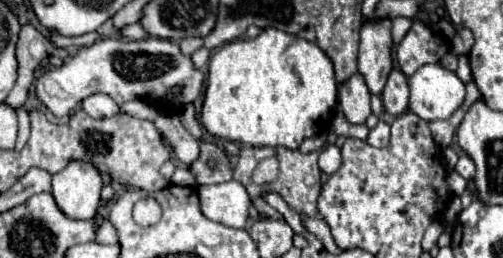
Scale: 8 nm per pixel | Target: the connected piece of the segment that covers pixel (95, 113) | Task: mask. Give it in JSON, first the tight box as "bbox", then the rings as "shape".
{"bbox":[83,94,119,118],"shape":[[[93,94],[89,98],[83,100],[83,110],[91,116],[91,118],[109,118],[119,114],[119,106],[107,98],[107,94]]]}

